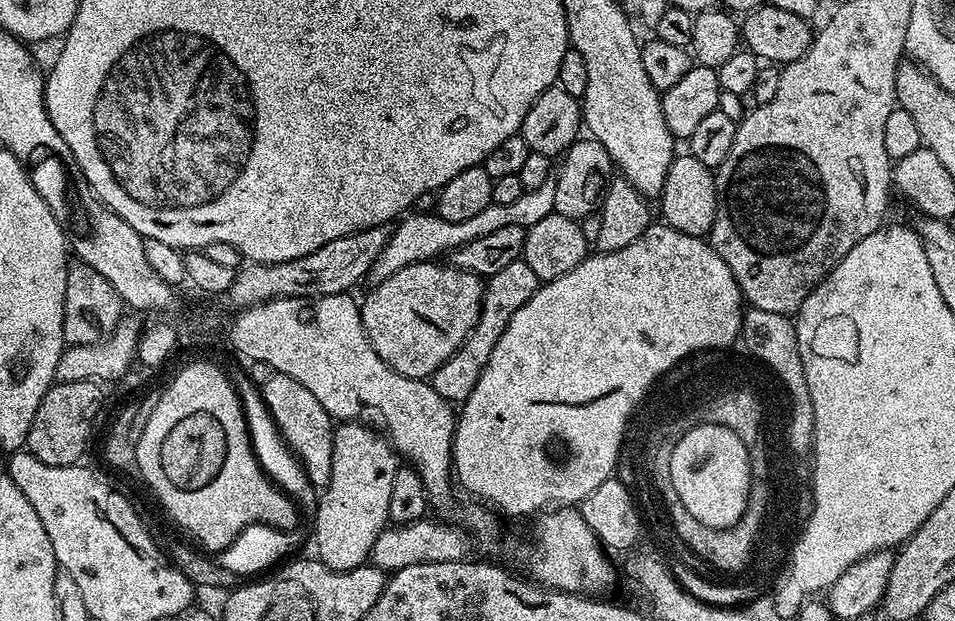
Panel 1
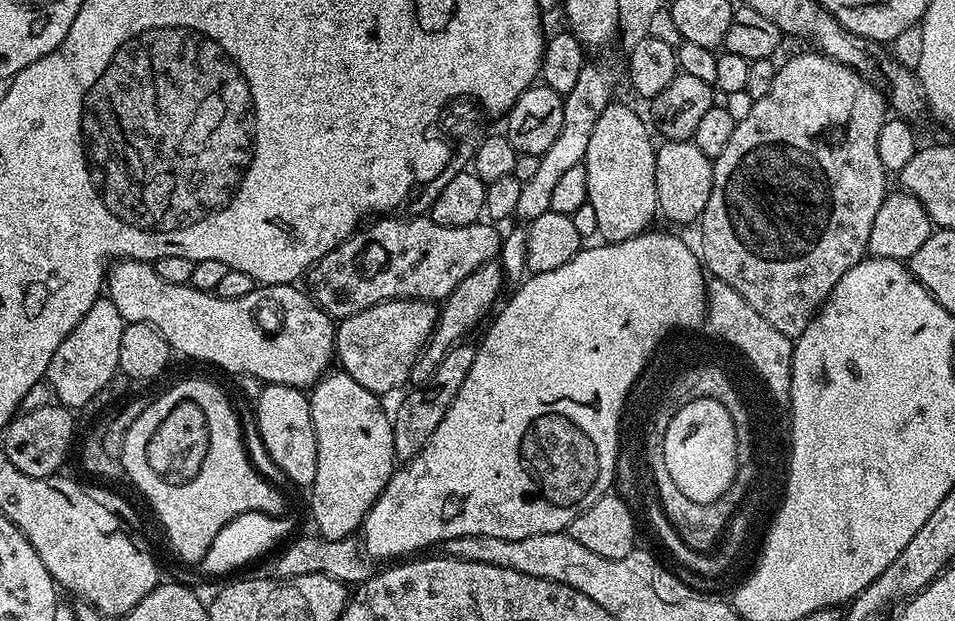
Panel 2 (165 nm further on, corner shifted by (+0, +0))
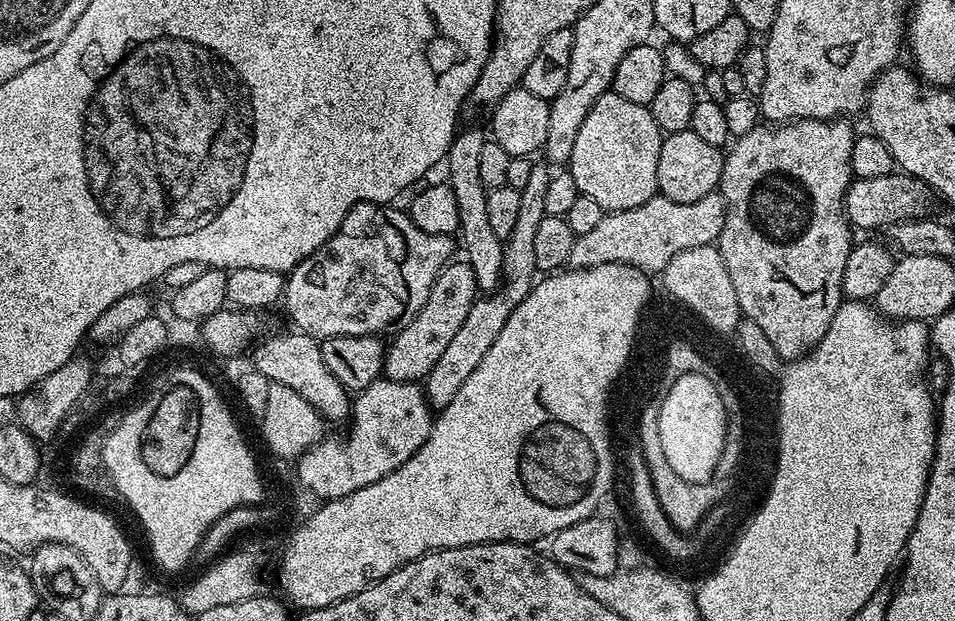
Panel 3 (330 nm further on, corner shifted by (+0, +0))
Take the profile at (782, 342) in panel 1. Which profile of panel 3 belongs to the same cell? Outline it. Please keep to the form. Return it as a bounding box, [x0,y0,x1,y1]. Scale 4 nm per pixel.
[662,244,742,328]

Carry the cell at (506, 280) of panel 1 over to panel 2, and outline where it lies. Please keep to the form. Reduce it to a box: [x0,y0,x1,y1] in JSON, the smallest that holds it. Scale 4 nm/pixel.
[410,260,506,385]

